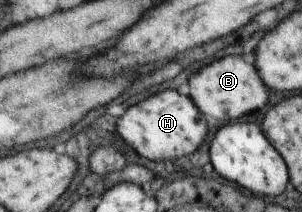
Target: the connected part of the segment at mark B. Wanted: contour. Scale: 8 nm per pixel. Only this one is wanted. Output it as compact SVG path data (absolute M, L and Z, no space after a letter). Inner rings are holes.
M229 55L225 59L219 59L211 65L207 65L203 71L195 73L191 77L191 97L197 107L207 117L213 117L217 121L230 121L230 119L241 119L249 113L261 111L269 103L269 89L263 83L259 71L255 65L247 63L239 55Z

